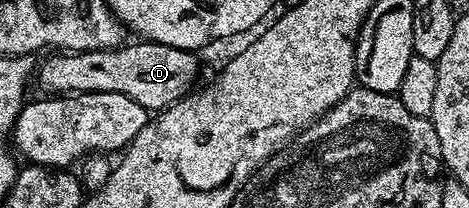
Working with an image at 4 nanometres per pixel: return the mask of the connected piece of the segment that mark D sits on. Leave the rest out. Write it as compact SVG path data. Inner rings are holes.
M151 42L125 43L119 48L100 48L96 52L68 52L67 54L52 54L44 65L39 65L40 84L48 94L79 94L81 92L113 92L126 94L126 98L134 98L138 106L149 110L169 108L177 100L184 99L193 91L192 83L200 72L200 64L196 52L187 52L181 48L171 48L165 44Z

